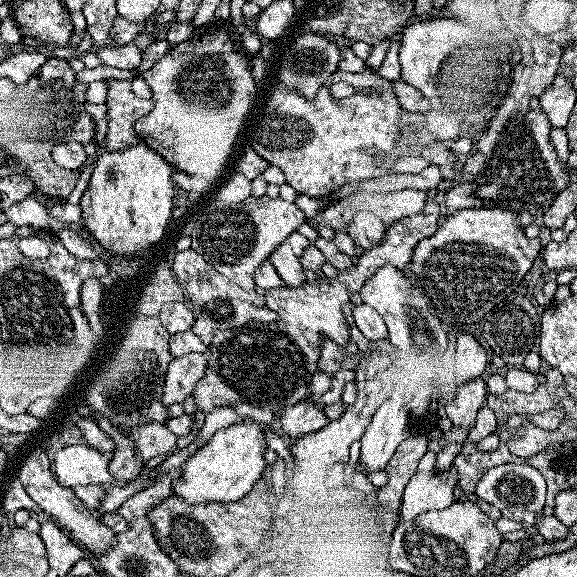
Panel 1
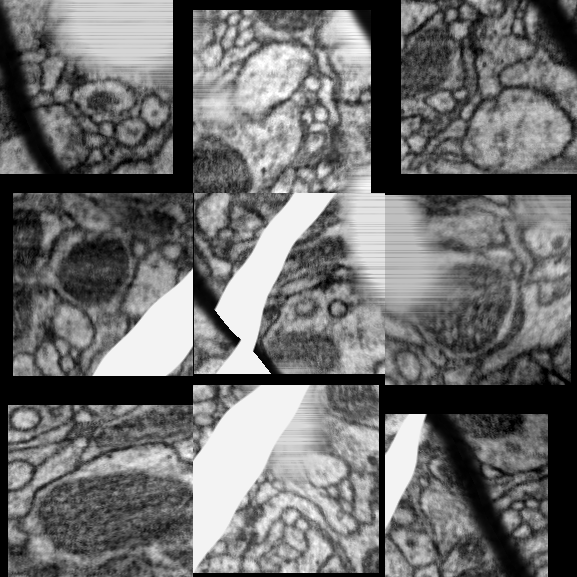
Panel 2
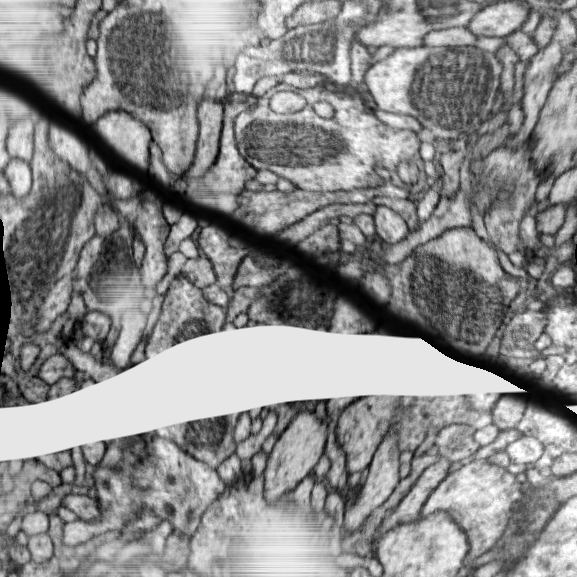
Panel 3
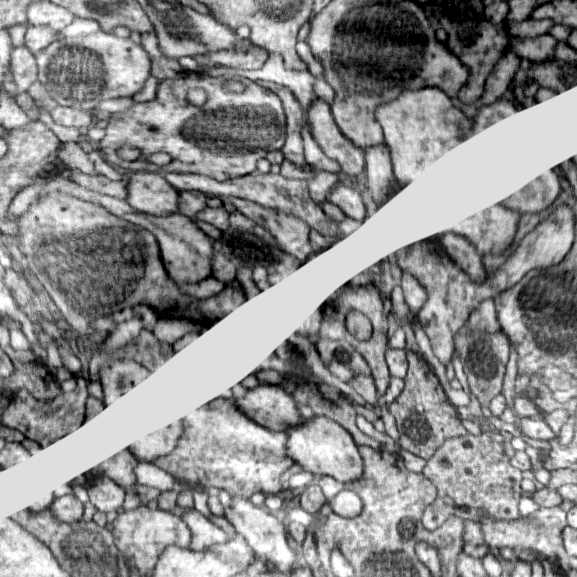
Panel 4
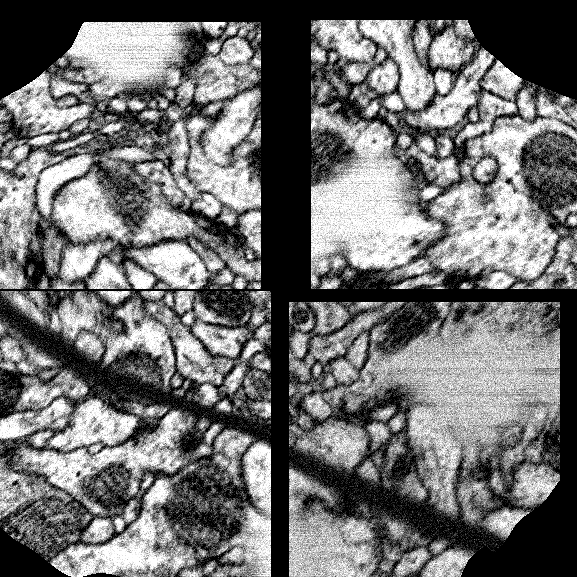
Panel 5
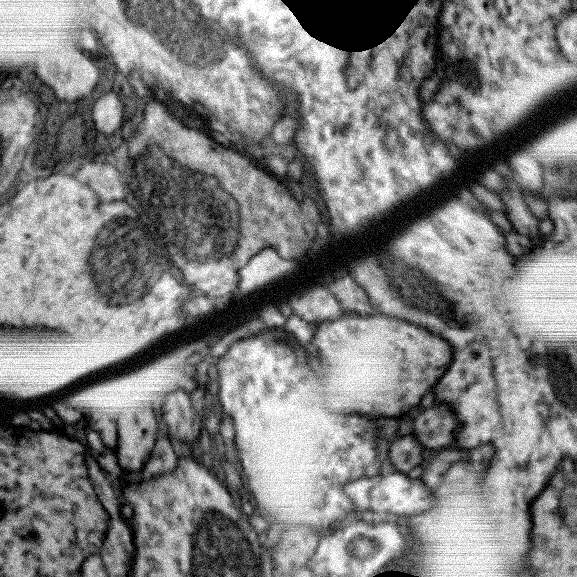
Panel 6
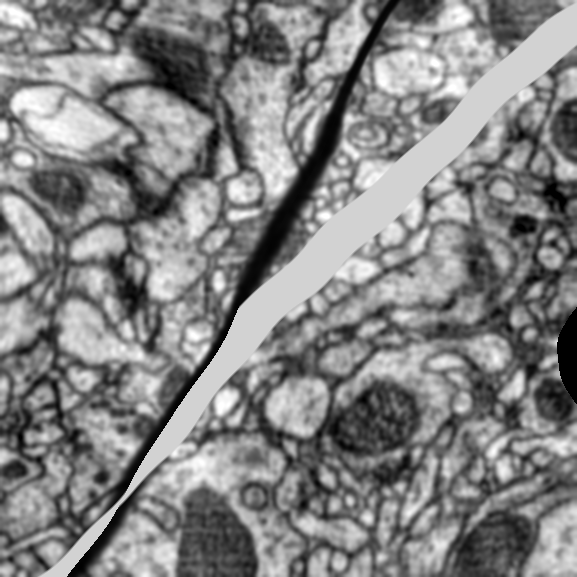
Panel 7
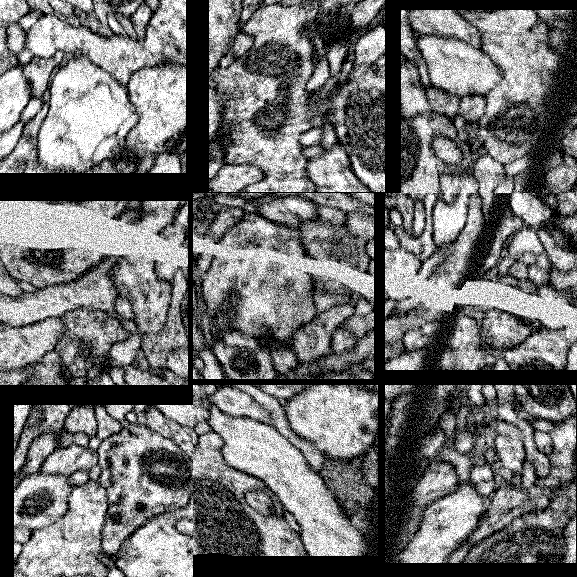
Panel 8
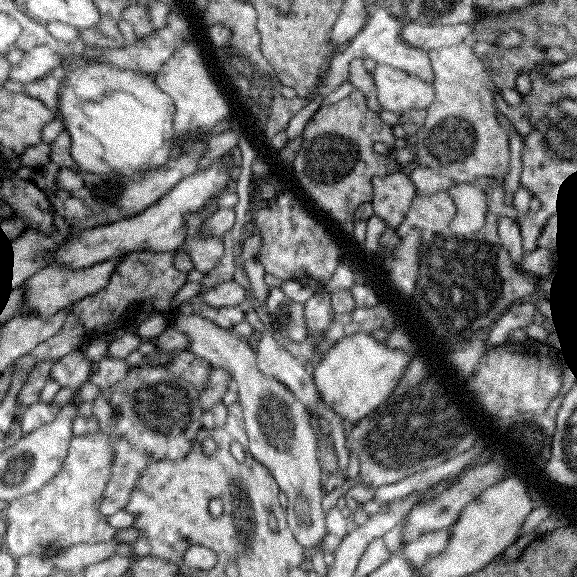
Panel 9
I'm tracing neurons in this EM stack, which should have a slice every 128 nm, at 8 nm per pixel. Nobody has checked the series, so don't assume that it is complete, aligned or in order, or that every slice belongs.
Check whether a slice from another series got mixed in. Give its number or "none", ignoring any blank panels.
6

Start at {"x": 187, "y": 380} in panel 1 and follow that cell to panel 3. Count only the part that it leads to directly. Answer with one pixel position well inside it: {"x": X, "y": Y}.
{"x": 245, "y": 295}

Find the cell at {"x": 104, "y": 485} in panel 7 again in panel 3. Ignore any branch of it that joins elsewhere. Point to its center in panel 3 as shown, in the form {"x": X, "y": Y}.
{"x": 158, "y": 478}

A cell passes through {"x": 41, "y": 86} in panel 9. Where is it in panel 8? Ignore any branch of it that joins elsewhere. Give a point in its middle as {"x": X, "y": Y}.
{"x": 40, "y": 70}

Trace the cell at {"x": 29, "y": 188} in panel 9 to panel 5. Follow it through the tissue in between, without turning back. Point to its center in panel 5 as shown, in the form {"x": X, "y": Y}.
{"x": 439, "y": 456}

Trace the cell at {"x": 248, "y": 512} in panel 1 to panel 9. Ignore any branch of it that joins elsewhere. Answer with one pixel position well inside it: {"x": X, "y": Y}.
{"x": 261, "y": 558}

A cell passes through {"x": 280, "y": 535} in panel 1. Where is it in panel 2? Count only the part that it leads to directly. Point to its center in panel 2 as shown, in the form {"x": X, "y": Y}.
{"x": 314, "y": 141}

